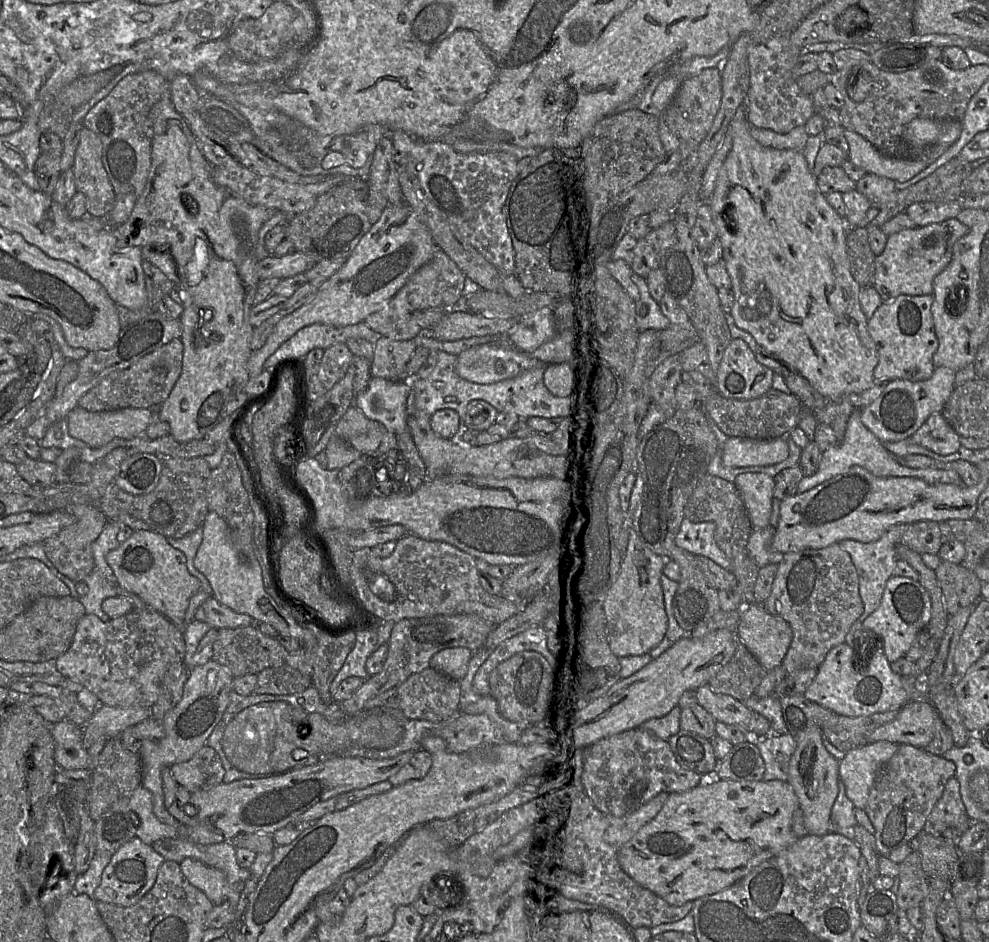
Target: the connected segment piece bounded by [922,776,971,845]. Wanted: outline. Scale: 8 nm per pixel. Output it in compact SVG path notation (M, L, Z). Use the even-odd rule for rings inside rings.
M953 776L947 781L941 797L927 817L922 832L940 836L946 828L953 828L956 845L958 836L969 827L970 821L961 799L959 782Z

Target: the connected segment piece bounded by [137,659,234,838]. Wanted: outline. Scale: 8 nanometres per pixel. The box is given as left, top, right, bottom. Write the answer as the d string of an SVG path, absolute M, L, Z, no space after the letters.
M212 659L201 666L190 669L180 702L162 720L165 736L158 741L144 740L137 747L142 765L141 786L152 794L155 816L160 822L177 829L179 833L177 838L185 838L186 826L171 816L164 805L162 771L174 764L190 760L206 745L209 736L229 705L233 679L234 677L227 667Z

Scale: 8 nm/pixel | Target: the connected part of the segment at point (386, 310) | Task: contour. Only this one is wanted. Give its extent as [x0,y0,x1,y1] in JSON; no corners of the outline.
[364,249,466,340]

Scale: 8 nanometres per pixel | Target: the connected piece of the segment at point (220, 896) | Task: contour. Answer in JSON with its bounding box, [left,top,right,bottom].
[180,858,226,905]

